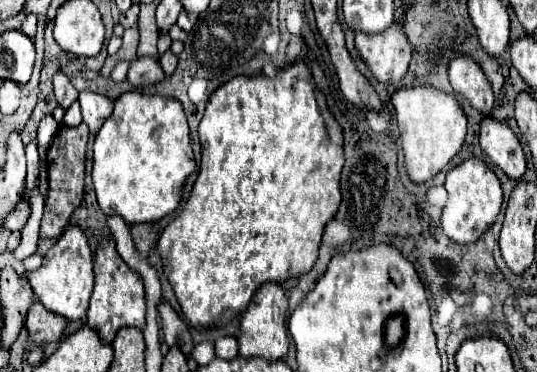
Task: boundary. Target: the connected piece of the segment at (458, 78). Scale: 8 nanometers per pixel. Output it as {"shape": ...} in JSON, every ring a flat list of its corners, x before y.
{"shape":[[455,57,449,65,449,81,457,95,465,97,473,109,491,115,493,111,493,91,483,75,481,67,469,57]]}

